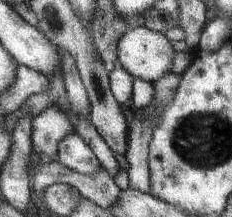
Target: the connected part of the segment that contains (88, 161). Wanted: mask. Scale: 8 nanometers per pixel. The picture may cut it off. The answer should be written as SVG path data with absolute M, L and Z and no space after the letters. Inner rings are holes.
M72 133L60 143L60 161L80 173L94 175L102 169L103 165L94 151L93 146L82 137L82 134Z

